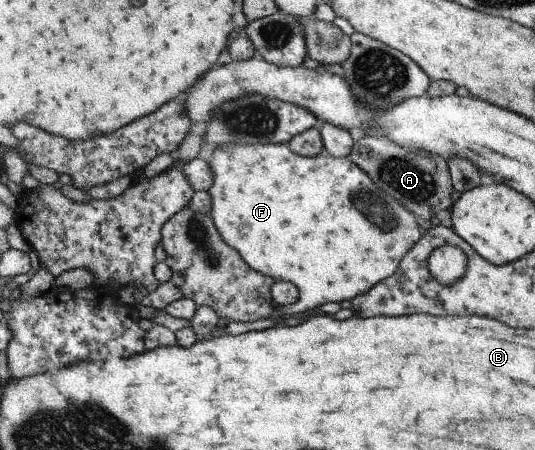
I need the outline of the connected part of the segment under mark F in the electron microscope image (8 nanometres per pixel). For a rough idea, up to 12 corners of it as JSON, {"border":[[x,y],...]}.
{"border":[[205,153],[211,217],[277,315],[394,275],[417,217],[348,158]]}

